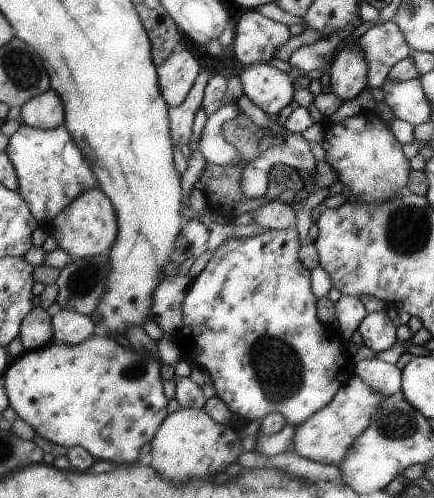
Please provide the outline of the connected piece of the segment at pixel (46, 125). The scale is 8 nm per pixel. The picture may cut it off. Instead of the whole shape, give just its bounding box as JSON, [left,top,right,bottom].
[21,88,67,129]

